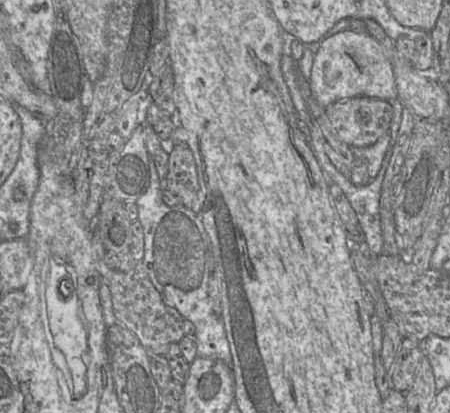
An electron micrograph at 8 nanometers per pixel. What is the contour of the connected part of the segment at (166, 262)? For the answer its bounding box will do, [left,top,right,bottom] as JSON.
[136,156,232,367]

